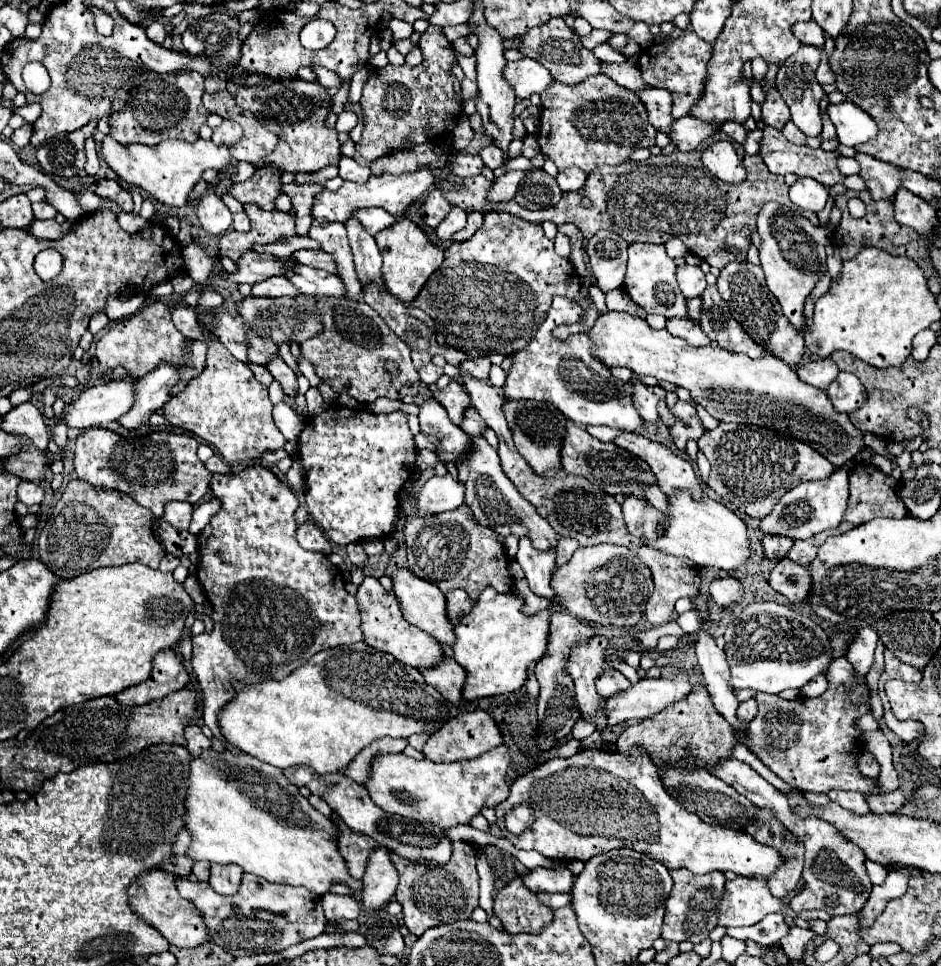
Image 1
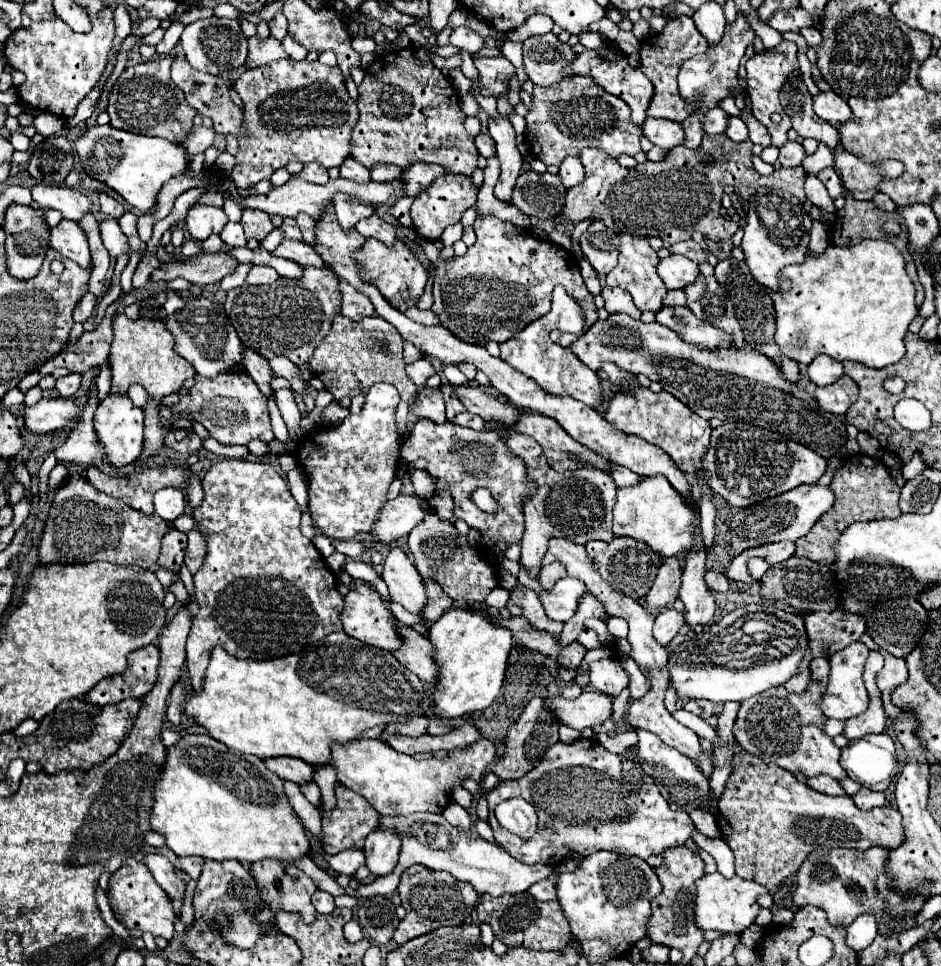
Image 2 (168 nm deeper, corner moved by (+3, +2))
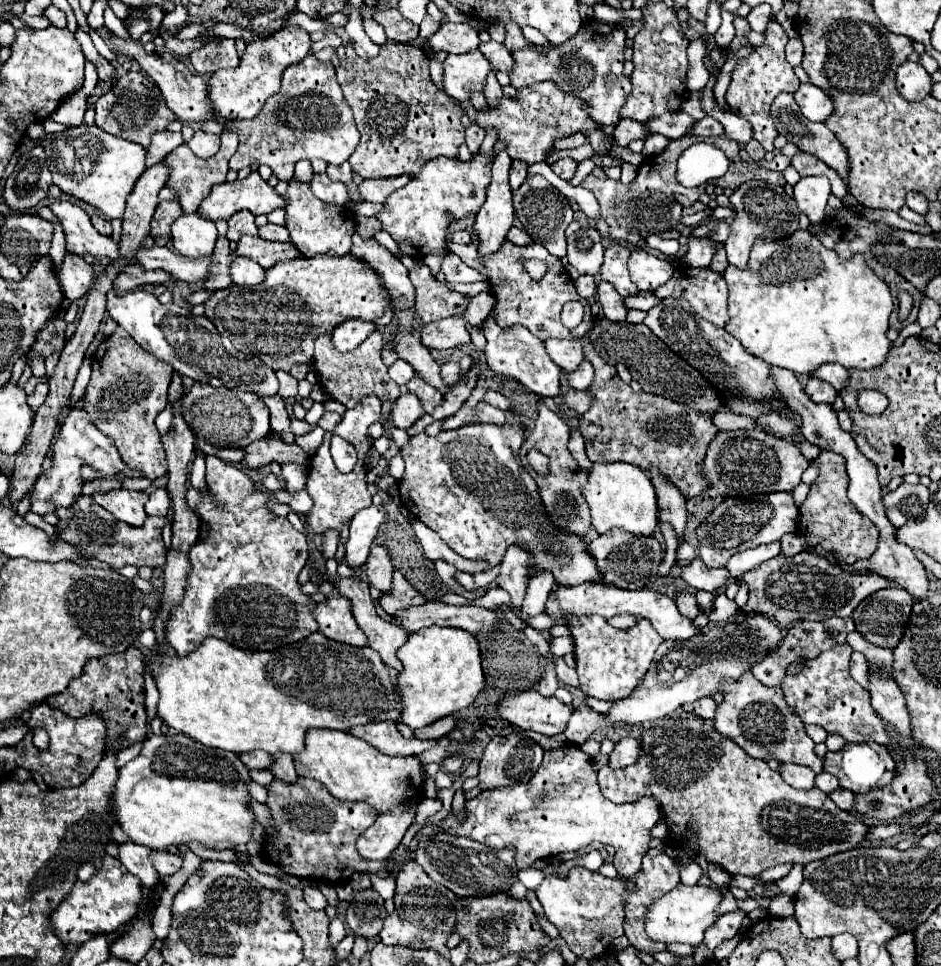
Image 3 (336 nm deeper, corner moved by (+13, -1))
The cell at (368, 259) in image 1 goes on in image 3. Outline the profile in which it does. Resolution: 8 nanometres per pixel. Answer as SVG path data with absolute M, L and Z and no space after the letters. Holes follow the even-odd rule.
M312 174L310 180L310 190L314 192L314 196L318 196L320 200L328 202L328 204L336 204L336 206L346 206L350 202L348 198L348 190L342 182L334 182L328 178L328 174Z

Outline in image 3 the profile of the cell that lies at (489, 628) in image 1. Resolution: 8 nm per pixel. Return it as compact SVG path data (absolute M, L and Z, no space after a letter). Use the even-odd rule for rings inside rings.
M430 626L408 636L408 642L398 650L402 670L396 686L400 694L400 722L412 730L424 728L444 716L468 708L484 688L484 672L480 666L480 646L476 638L458 628Z

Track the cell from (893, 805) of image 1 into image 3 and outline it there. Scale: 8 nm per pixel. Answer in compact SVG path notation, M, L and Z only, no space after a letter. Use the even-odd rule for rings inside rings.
M838 788L834 792L830 792L830 798L832 802L840 808L840 810L852 810L852 804L854 804L854 794L846 788Z

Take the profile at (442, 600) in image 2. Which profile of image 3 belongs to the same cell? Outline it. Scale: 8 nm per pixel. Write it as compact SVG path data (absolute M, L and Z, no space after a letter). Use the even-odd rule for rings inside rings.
M394 570L394 576L392 576L392 588L380 596L380 606L384 608L386 614L394 614L394 610L400 610L400 608L406 608L406 606L418 606L418 604L424 604L426 598L412 588L412 584L398 572Z

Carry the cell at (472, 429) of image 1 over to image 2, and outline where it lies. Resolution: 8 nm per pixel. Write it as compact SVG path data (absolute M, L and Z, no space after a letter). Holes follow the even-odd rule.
M442 385L440 389L442 389L444 399L446 399L446 417L448 417L448 421L454 421L458 413L466 411L466 407L464 407L464 403L460 401L460 397L456 395L456 391L450 385Z

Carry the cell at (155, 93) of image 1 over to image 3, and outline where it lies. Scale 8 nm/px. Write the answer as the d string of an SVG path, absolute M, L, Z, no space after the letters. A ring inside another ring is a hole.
M126 72L118 78L118 82L108 90L108 94L100 96L96 102L96 126L102 128L108 134L114 134L118 138L136 142L140 146L150 144L150 136L158 130L166 130L166 126L176 116L170 114L170 108L166 106L162 92L146 74L140 72Z

